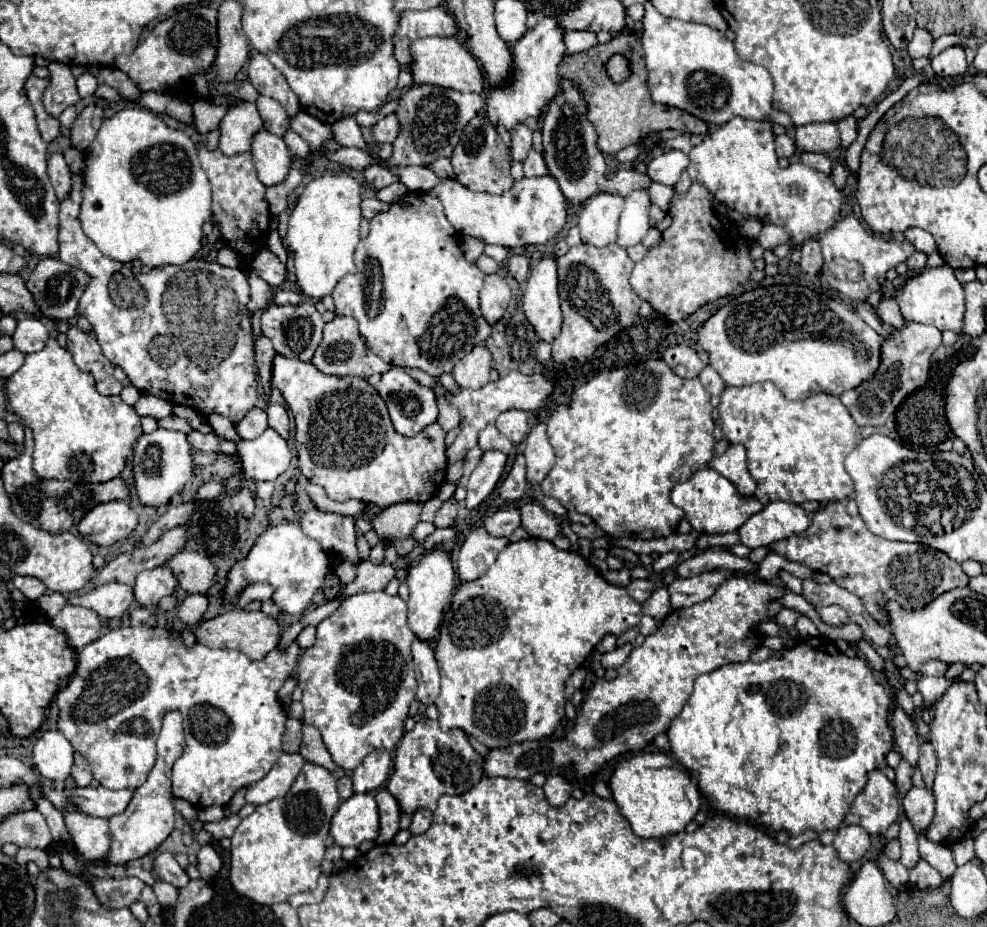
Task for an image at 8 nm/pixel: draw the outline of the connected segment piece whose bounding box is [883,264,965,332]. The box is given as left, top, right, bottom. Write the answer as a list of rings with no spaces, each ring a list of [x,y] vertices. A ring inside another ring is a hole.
[[[947,264],[941,266],[941,268],[931,268],[921,276],[909,278],[899,288],[897,296],[883,294],[883,298],[897,300],[897,304],[901,308],[901,314],[907,322],[931,324],[939,330],[953,330],[953,332],[961,330],[961,320],[963,320],[963,312],[965,312],[965,296],[963,296],[961,282],[955,278],[953,268],[949,268]]]

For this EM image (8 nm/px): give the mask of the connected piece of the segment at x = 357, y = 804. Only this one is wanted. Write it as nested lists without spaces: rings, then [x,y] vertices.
[[[353,794],[341,802],[331,820],[331,836],[337,846],[359,846],[365,840],[375,840],[379,832],[379,814],[375,794]]]

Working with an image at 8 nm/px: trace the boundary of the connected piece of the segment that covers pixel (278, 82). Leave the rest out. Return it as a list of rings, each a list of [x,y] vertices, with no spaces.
[[[255,52],[249,58],[249,78],[253,82],[253,86],[257,88],[259,94],[263,96],[271,96],[277,102],[281,102],[281,106],[287,110],[289,116],[293,116],[295,112],[301,110],[297,96],[293,94],[293,90],[289,88],[287,80],[283,78],[283,74],[269,62],[269,58],[265,54]]]

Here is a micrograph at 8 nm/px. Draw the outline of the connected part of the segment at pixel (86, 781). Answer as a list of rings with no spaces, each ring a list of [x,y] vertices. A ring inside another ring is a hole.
[[[75,752],[75,764],[73,764],[73,772],[71,772],[71,776],[73,776],[75,784],[77,784],[77,786],[81,786],[81,788],[89,786],[89,784],[91,784],[91,780],[93,780],[91,768],[89,768],[87,760],[85,760],[79,752]]]

